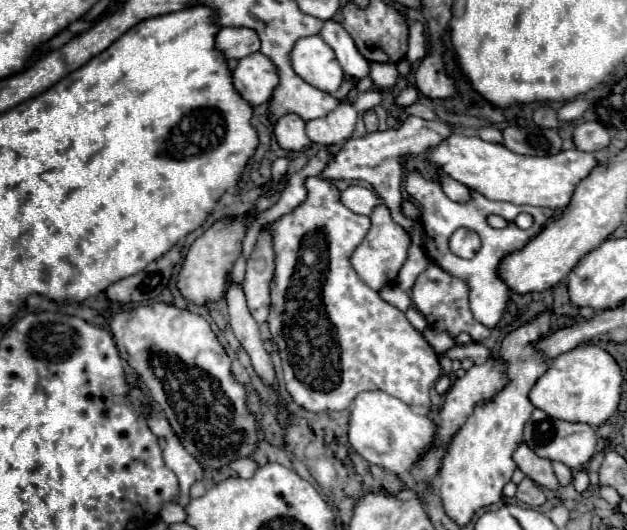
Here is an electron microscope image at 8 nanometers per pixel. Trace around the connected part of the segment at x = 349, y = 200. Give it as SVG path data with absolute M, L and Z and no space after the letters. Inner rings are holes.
M351 186L347 190L341 192L341 202L353 210L355 214L365 214L369 216L371 210L379 204L383 204L383 198L377 196L375 192L367 190L367 188L359 188L359 186Z

